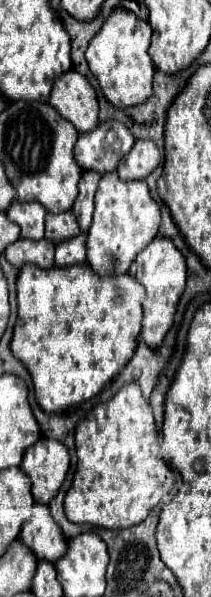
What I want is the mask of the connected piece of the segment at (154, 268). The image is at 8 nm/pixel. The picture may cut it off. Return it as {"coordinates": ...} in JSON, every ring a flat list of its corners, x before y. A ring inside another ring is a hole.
{"coordinates":[[157,236,145,250,139,252,135,266,137,266,135,278,147,292,141,340,147,342,147,346,151,346,151,350,155,350,155,346,159,346,159,342,163,342,165,334,173,328,177,304,179,304,181,294,187,284,187,264,185,264,183,254,175,248,175,244,171,240]]}

